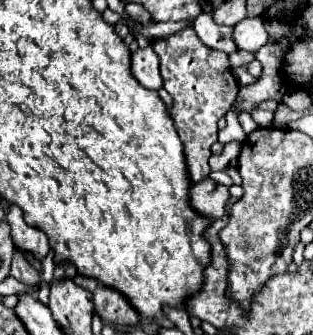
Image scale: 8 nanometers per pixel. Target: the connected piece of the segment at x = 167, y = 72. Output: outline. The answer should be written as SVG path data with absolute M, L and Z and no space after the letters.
M193 27L173 33L165 39L157 39L151 43L151 47L159 57L163 89L173 97L171 117L185 147L189 177L193 183L199 183L211 173L207 159L211 157L209 147L217 141L217 121L229 111L239 93L239 85L231 75L229 55L203 45Z

